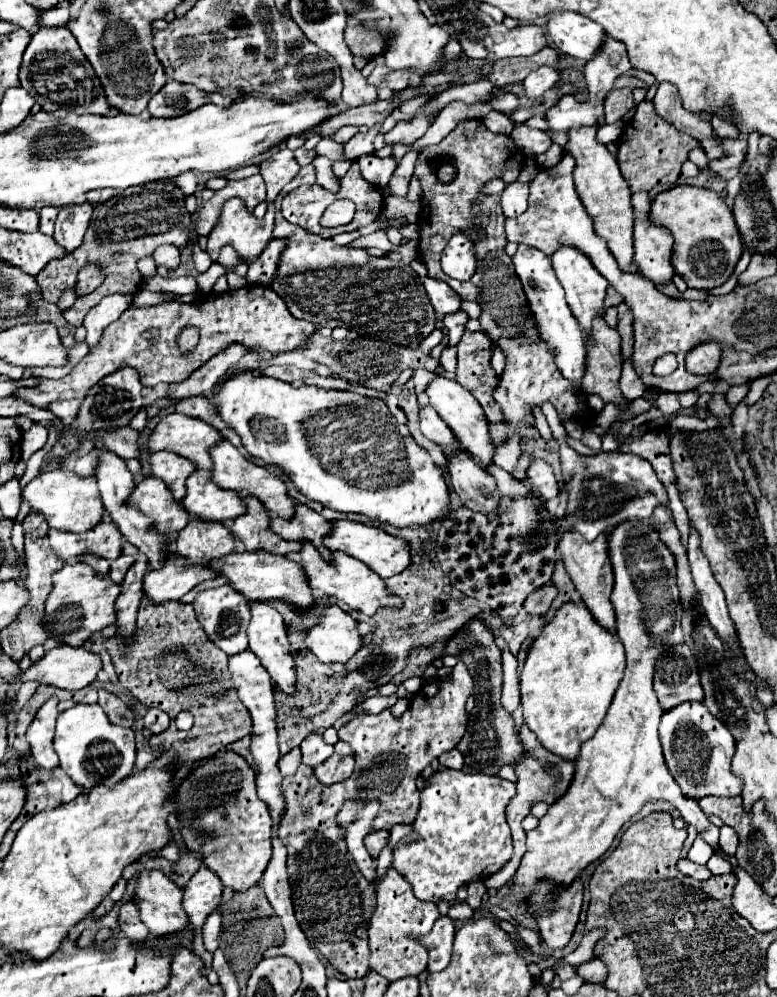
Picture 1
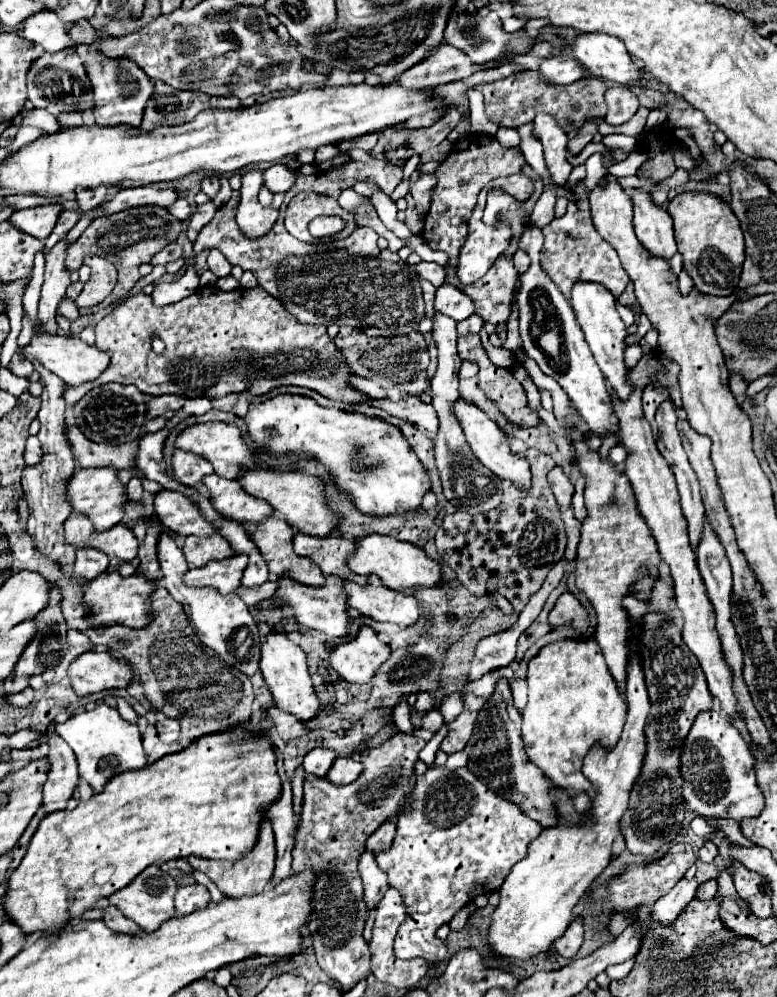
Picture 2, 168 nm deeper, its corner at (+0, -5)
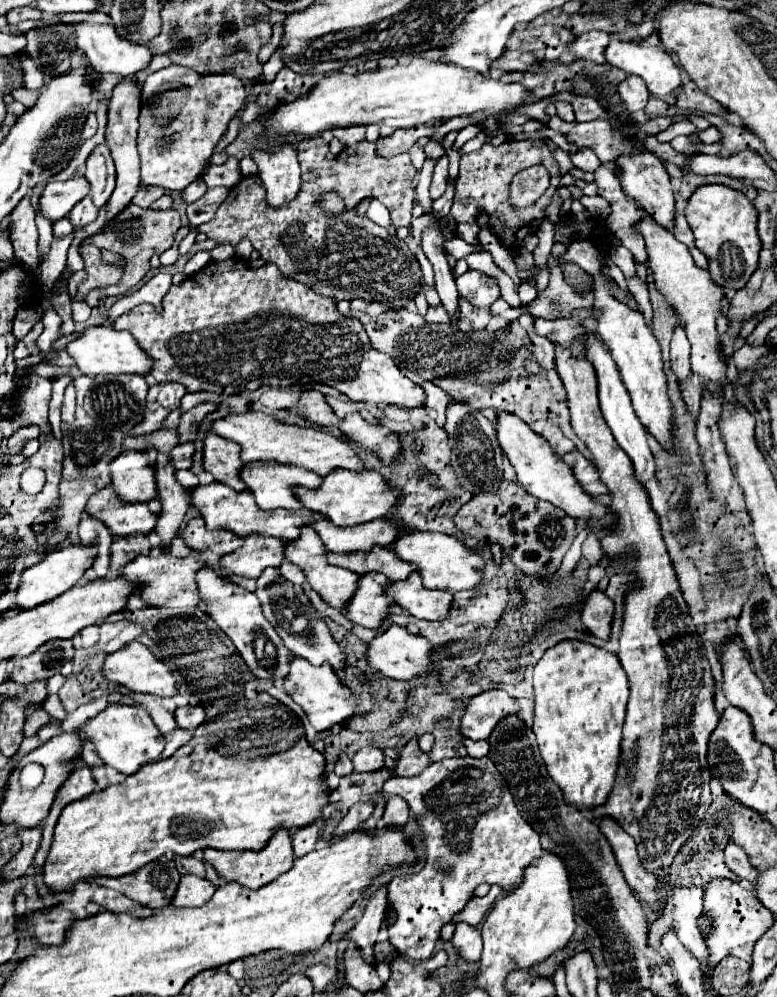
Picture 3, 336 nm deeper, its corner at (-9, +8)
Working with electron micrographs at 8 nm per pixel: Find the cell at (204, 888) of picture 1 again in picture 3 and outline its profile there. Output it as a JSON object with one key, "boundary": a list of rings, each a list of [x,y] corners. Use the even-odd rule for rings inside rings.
{"boundary":[[[183,876],[173,898],[173,906],[203,906],[215,892],[215,886],[199,876]]]}

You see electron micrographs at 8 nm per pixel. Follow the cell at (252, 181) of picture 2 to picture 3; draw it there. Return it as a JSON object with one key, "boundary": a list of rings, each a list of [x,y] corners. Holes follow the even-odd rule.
{"boundary":[[[287,144],[275,150],[253,150],[251,156],[257,162],[259,176],[267,188],[267,202],[271,206],[291,202],[301,186],[297,148]]]}

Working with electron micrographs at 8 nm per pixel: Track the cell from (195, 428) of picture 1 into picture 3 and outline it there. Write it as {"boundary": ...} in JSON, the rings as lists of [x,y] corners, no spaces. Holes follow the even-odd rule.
{"boundary":[[[245,412],[245,414],[229,414],[227,418],[221,418],[213,422],[211,432],[235,440],[241,444],[241,458],[243,462],[279,462],[279,464],[295,464],[303,466],[307,470],[315,470],[321,476],[327,476],[329,472],[341,468],[351,472],[365,470],[363,460],[357,456],[357,452],[343,442],[341,438],[335,438],[329,432],[321,432],[317,428],[305,428],[305,426],[291,426],[283,424],[277,418],[263,414],[263,412]]]}

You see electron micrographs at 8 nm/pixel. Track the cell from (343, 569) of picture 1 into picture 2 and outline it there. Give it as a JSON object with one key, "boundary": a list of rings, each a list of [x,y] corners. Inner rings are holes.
{"boundary":[[[368,575],[366,579],[366,585],[358,585],[354,581],[342,583],[342,589],[346,591],[346,599],[352,609],[374,621],[396,623],[400,627],[412,625],[420,619],[422,613],[416,597],[408,593],[390,591],[376,575]]]}

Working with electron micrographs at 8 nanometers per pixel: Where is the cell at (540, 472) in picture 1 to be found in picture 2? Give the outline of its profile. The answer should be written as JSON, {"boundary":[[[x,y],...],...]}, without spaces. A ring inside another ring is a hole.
{"boundary":[[[554,467],[548,471],[548,485],[560,507],[568,507],[572,503],[574,485],[570,483],[570,479],[564,475],[564,471],[560,467]]]}

